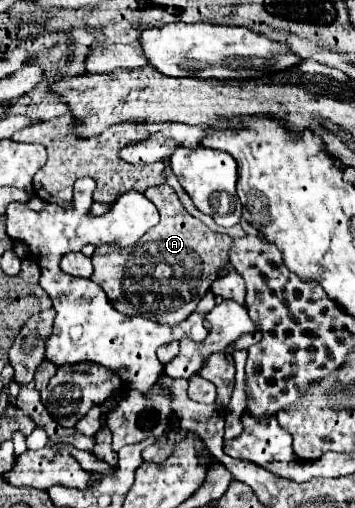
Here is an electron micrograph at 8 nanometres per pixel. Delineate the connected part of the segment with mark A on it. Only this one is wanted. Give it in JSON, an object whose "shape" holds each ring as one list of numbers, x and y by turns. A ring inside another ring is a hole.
{"shape":[[168,184,148,188,144,194,152,196,154,206,160,210,160,224,144,234,136,246,96,248,92,256,92,282,106,292,118,312,140,314,174,326,194,312,200,298,216,280,218,268,228,264,232,238,212,230,206,234,206,224,182,208,176,192]]}

